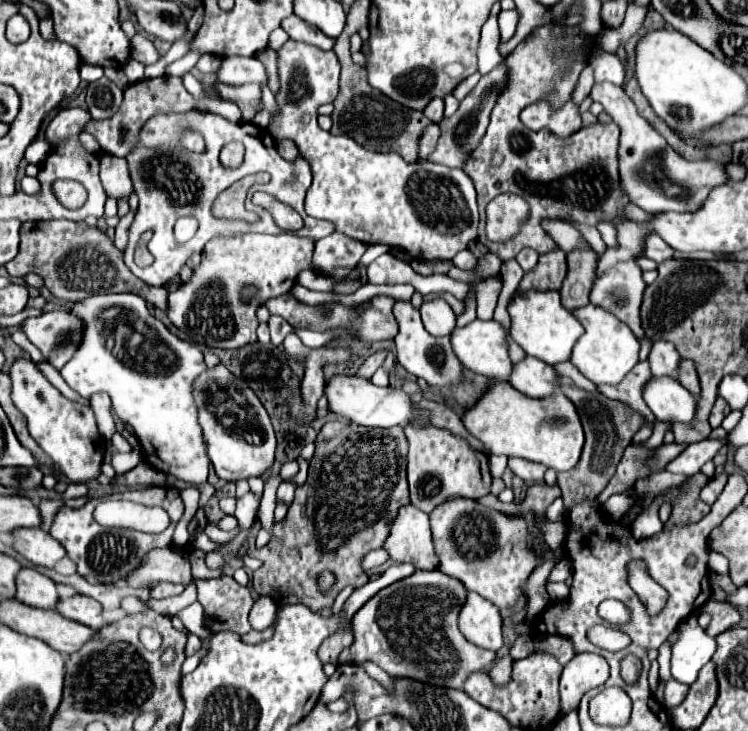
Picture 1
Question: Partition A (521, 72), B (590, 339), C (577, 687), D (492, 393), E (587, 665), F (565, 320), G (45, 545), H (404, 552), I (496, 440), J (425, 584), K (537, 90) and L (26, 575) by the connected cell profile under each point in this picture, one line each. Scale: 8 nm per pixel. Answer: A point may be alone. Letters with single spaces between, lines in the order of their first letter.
A K
B
C E
D I
F
G
H
J
L

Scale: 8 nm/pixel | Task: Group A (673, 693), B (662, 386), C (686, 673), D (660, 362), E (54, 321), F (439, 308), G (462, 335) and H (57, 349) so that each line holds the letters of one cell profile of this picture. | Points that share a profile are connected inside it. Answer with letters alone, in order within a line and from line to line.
A
B
C
D
E H
F
G

